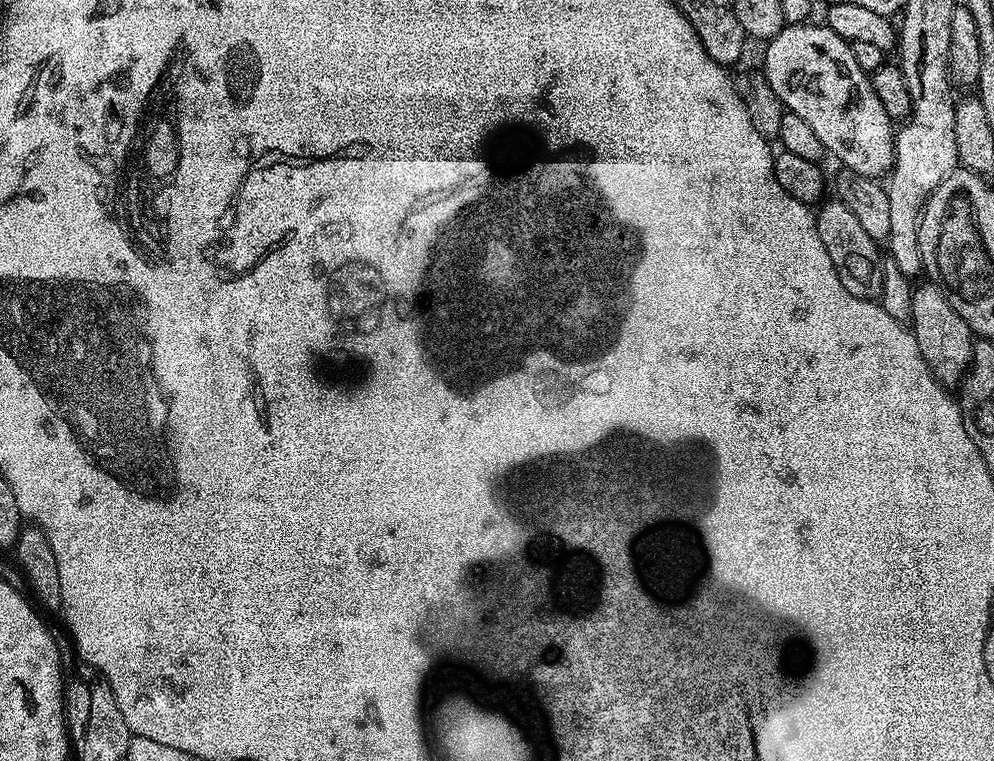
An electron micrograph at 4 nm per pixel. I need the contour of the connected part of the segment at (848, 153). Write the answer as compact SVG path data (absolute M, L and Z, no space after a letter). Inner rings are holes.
M785 24L784 29L782 29L773 40L767 41L767 43L763 45L763 48L764 69L762 69L762 75L764 80L772 87L774 94L778 94L778 98L784 103L785 109L794 114L798 114L798 118L803 118L807 124L813 128L814 134L818 134L818 138L822 138L825 153L832 155L833 152L833 154L844 163L843 167L849 172L857 172L863 176L870 176L873 178L880 178L891 172L894 154L896 153L894 122L886 114L882 102L878 102L878 94L874 94L871 75L864 72L862 66L858 66L858 61L854 59L852 46L848 41L843 40L838 34L834 34L834 30L830 30L824 24Z

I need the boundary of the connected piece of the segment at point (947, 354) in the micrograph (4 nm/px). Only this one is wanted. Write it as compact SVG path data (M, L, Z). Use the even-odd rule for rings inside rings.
M931 282L917 283L912 289L912 318L910 327L918 342L918 350L922 350L922 358L926 366L941 384L945 386L959 385L964 379L968 365L972 363L972 346L974 333L950 306L950 302L940 289Z

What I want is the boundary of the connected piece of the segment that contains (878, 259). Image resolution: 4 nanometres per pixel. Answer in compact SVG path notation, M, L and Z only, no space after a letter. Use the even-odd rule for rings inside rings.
M828 198L815 209L816 229L822 238L822 246L826 246L826 254L830 254L830 262L834 262L834 270L838 270L838 279L850 294L863 300L876 300L882 290L882 254L878 252L878 242L866 234L866 229L854 218L850 206L846 206L839 198Z

